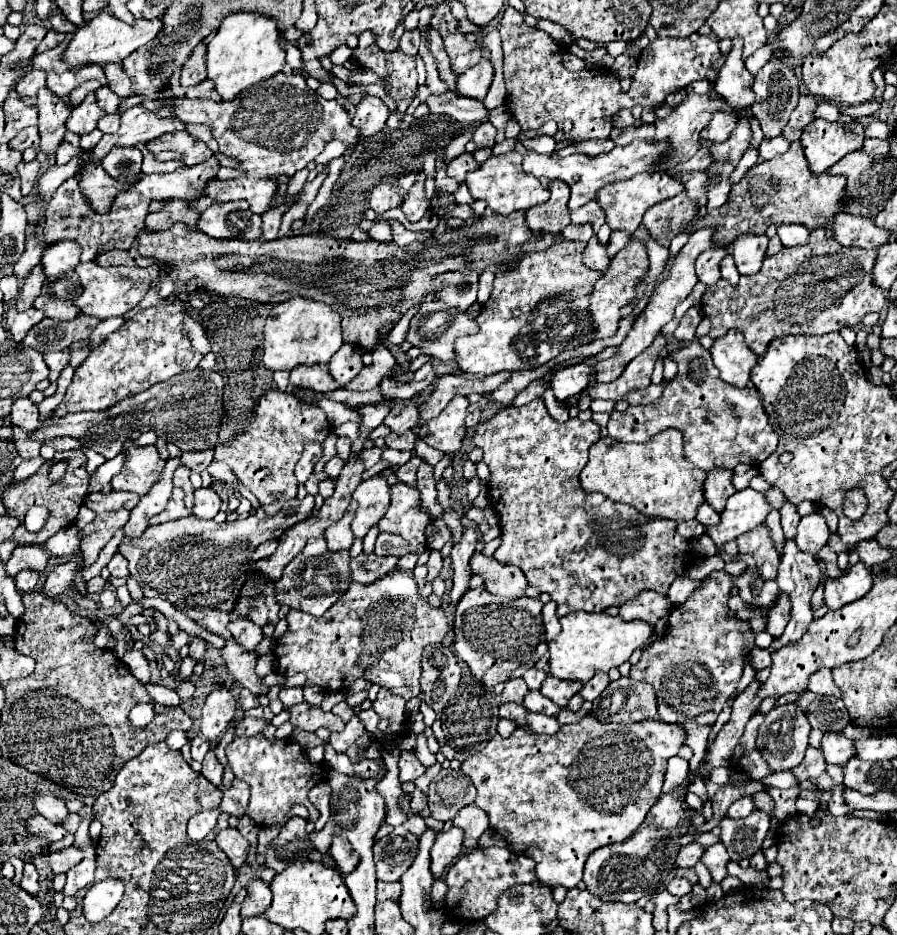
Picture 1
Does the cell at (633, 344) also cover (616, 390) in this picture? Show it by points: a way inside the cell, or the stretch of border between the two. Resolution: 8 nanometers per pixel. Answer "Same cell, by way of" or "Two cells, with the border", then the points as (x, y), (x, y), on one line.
Two cells, with the border (598, 383), (613, 383), (622, 375), (628, 363), (634, 357), (638, 356), (657, 340)

